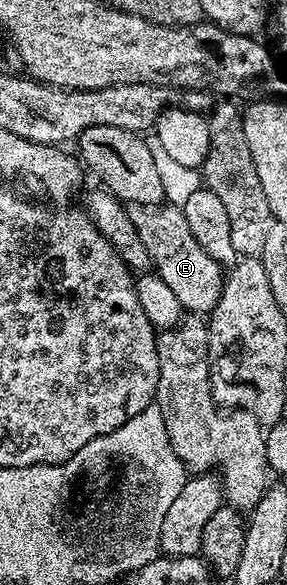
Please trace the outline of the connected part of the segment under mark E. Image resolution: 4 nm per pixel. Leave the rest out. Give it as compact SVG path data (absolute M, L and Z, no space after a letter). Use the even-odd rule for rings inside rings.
M168 204L129 206L127 211L131 224L134 225L134 230L147 252L152 269L156 276L163 280L163 284L167 284L167 288L171 288L171 292L175 292L182 311L193 316L208 315L217 307L217 301L221 295L221 286L225 283L225 274L221 263L211 260L207 256L207 252L203 252L203 248L199 248L199 240L195 240L195 236L191 236L191 228L187 224L184 213L178 207Z

